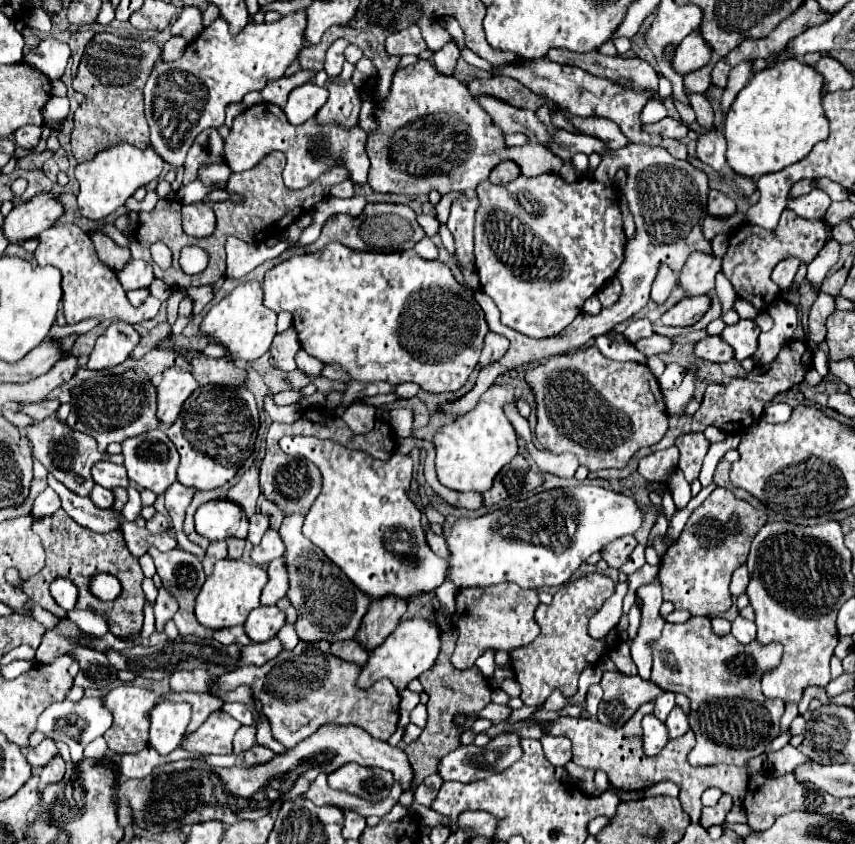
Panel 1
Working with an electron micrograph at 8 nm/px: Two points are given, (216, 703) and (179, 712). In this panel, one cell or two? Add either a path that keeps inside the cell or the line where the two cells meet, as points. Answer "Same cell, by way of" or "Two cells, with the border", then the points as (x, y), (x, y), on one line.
Two cells, with the border (164, 698), (169, 698), (171, 701), (174, 702), (186, 701), (192, 705), (192, 719), (191, 723), (189, 723), (188, 729), (186, 730), (186, 734)

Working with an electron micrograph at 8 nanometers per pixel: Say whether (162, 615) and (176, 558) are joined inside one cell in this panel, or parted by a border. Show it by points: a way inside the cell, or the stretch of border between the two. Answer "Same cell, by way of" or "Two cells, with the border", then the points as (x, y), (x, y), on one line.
Two cells, with the border (163, 587), (167, 589), (171, 597), (178, 603), (178, 613), (173, 617), (173, 620)

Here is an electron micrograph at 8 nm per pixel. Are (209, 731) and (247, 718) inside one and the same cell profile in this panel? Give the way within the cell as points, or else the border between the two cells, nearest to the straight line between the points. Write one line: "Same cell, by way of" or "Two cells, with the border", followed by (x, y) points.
Two cells, with the border (222, 710), (225, 713), (231, 715), (231, 717), (237, 719), (237, 721), (240, 721), (242, 723), (242, 726)

